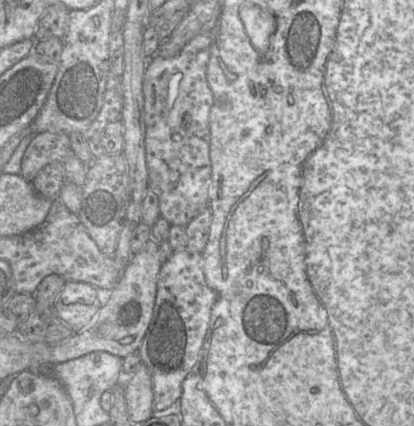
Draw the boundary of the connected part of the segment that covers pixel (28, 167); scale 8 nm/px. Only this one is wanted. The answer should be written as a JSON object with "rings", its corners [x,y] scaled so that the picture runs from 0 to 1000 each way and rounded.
{"rings":[[[152,310],[85,312],[56,364],[48,411],[75,427],[111,387],[128,380],[157,385],[174,364],[179,357],[169,340],[167,315]]]}

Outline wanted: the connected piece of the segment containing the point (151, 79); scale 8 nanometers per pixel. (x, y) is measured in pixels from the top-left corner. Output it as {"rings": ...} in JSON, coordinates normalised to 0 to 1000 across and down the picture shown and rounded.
{"rings":[[[488,75],[466,87],[437,117],[413,136],[374,129],[357,141],[345,188],[348,286],[350,286],[350,354],[357,397],[360,439],[370,444],[384,469],[386,507],[413,528],[452,531],[454,523],[490,491],[505,486],[510,437],[507,373],[507,268],[514,249],[514,218],[500,188],[500,155],[507,136],[510,75]]]}

